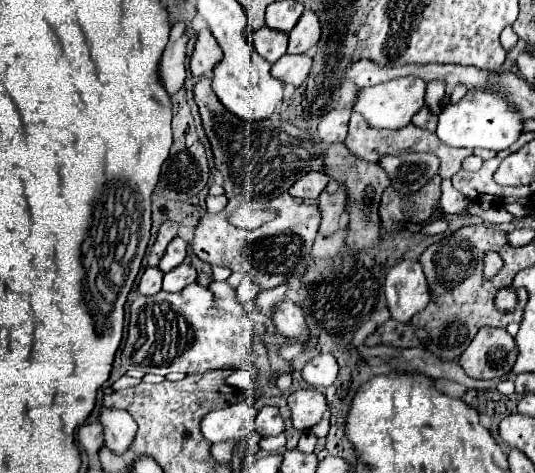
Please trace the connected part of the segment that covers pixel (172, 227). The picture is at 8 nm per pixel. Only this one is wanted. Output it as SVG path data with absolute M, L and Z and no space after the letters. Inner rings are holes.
M165 221L165 223L161 225L159 235L157 235L157 241L155 241L155 245L153 245L153 249L151 249L151 255L149 255L149 265L151 265L151 267L157 267L157 265L159 265L161 257L163 257L163 253L165 253L165 249L167 249L167 245L169 245L169 241L177 235L177 229L179 229L179 225L173 223L173 221Z

